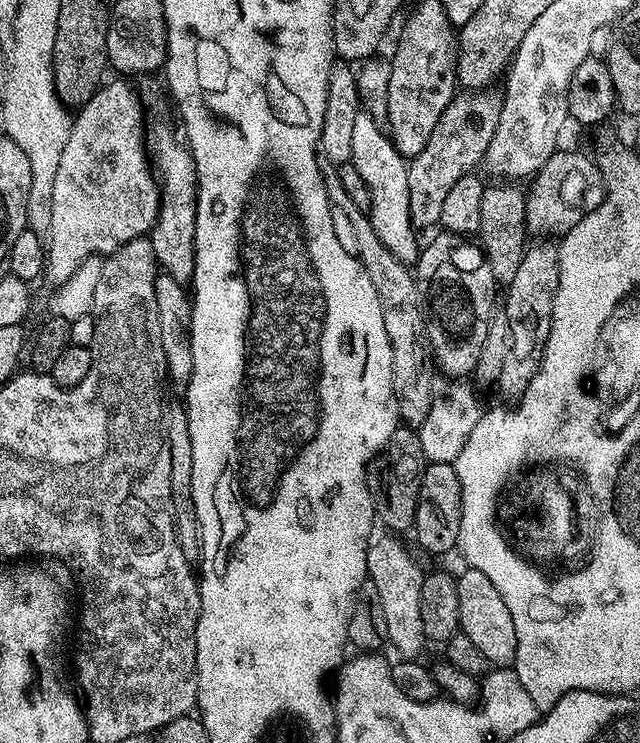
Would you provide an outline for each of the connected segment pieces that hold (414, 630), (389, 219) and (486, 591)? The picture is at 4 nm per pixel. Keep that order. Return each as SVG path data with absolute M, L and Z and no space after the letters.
M396 534L377 535L369 543L366 562L368 563L368 579L374 582L378 594L382 594L382 611L386 614L388 627L388 644L396 647L401 657L416 658L421 654L426 637L422 630L422 582L425 569L416 565L414 557L408 553L401 537Z
M361 111L354 118L352 133L351 163L362 180L370 189L370 206L366 213L371 221L371 235L378 237L380 243L393 252L407 266L415 265L420 258L421 241L416 241L417 229L412 227L410 218L410 178L408 177L409 161L400 155L392 145L392 138L369 112Z
M470 567L463 569L464 573L456 576L458 586L458 614L460 615L460 632L482 654L486 654L489 665L512 666L516 663L518 650L518 634L514 634L514 618L510 618L510 609L502 602L502 594L498 594L498 586L482 574L482 570Z

